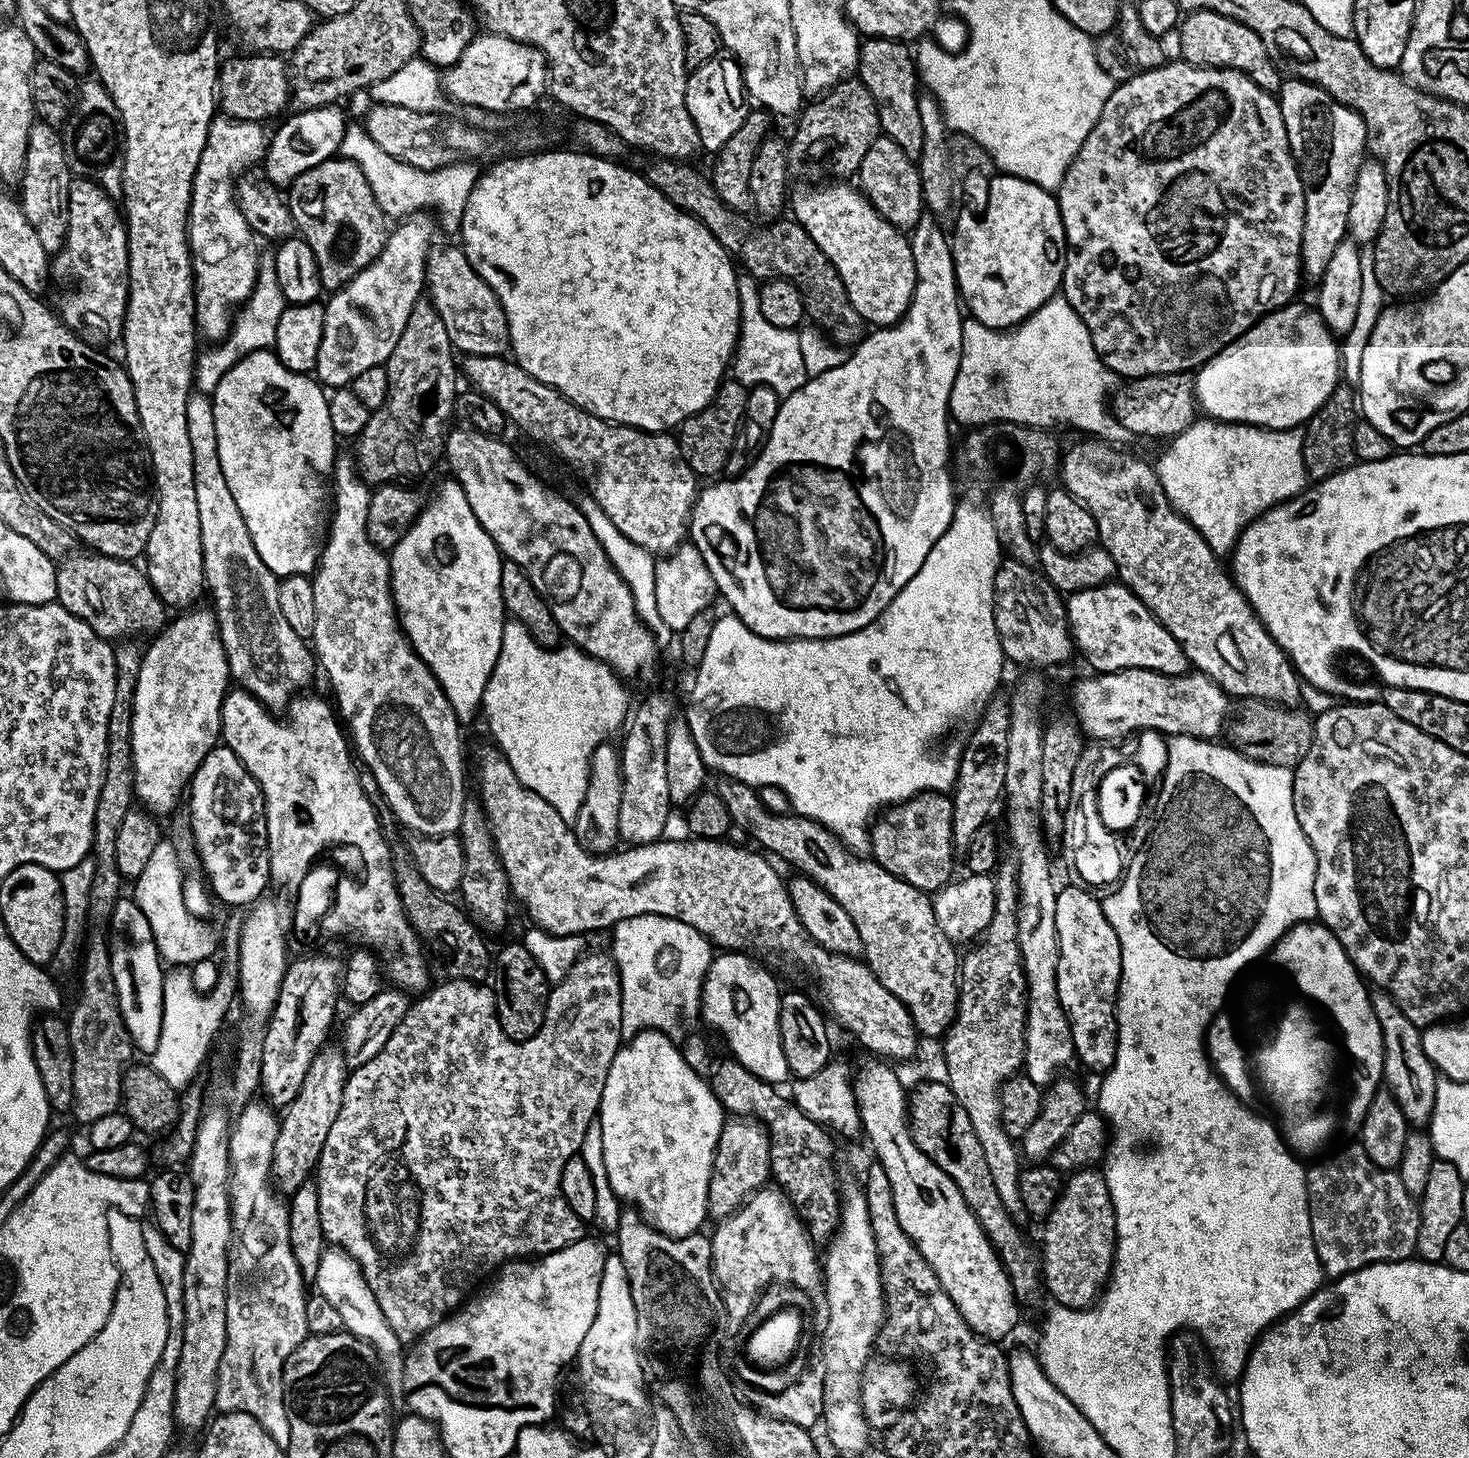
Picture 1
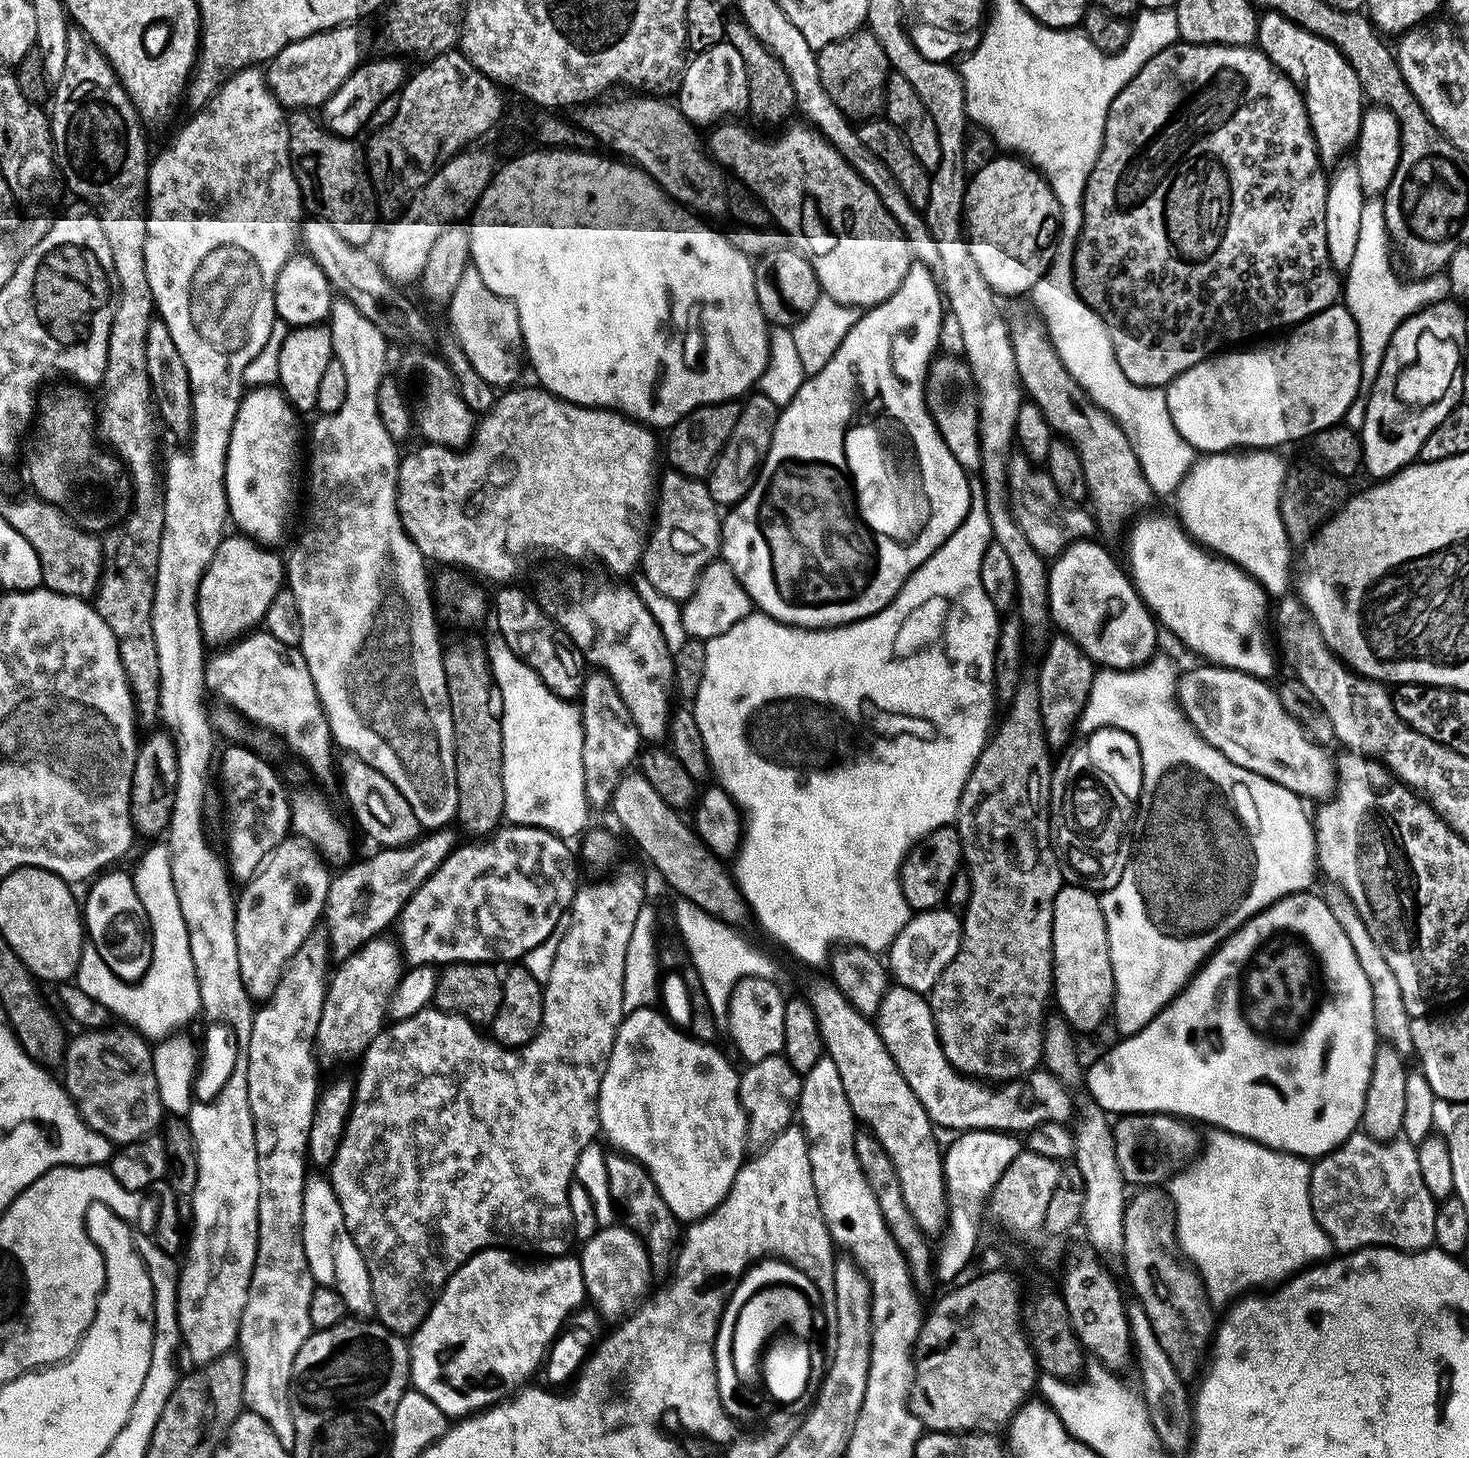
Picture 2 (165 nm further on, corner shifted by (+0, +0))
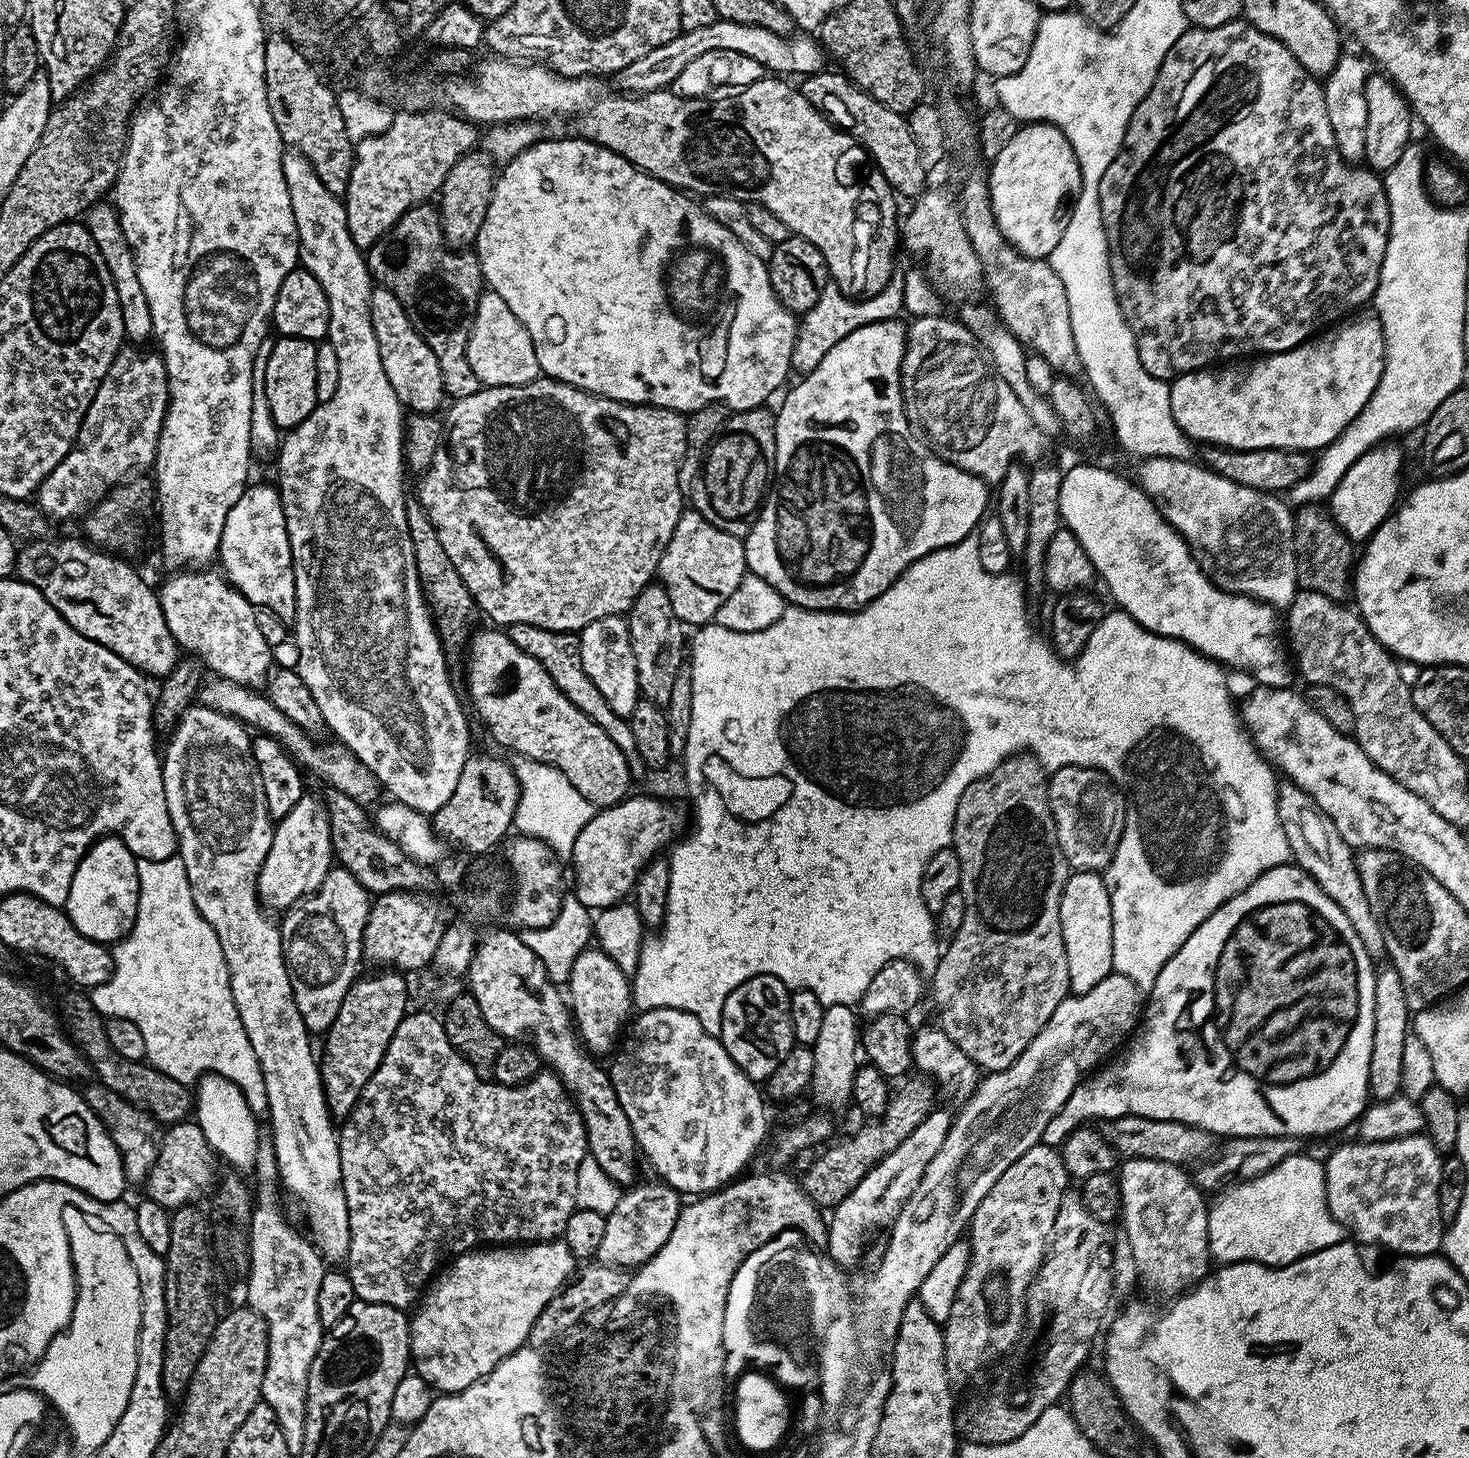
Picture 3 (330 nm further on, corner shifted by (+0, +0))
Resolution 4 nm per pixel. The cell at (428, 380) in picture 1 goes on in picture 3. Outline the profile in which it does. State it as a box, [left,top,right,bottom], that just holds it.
[438,150,496,250]

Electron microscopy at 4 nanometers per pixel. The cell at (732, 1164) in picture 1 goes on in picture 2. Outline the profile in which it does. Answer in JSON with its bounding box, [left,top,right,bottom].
[739,1054,802,1152]

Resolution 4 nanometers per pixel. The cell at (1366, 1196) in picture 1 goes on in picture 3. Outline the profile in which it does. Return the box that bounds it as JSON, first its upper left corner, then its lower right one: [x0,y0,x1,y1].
[1323,1134,1446,1256]

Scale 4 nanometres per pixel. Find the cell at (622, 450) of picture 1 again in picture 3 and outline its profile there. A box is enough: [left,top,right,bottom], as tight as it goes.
[658,510,747,625]

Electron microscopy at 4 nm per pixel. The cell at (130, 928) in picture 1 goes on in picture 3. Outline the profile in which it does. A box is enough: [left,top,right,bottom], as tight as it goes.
[66,836,141,946]

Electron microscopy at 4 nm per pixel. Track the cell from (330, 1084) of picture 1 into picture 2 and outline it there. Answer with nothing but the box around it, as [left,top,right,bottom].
[316,934,402,1068]

